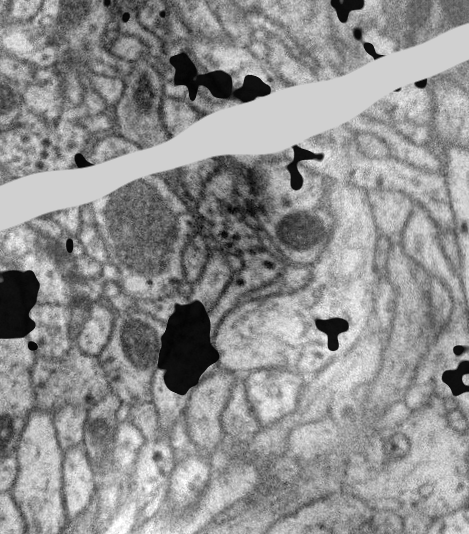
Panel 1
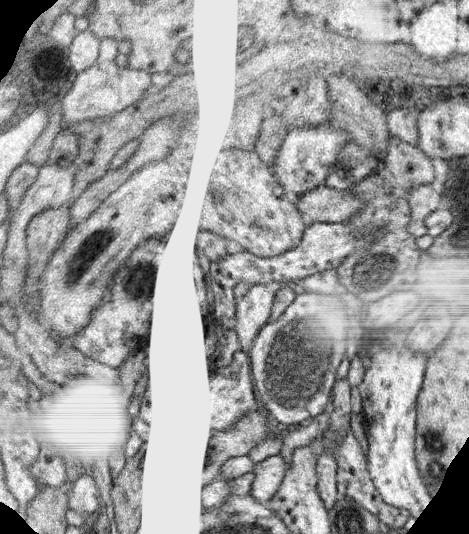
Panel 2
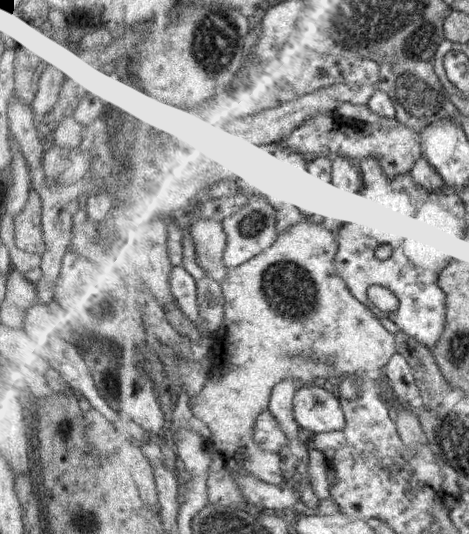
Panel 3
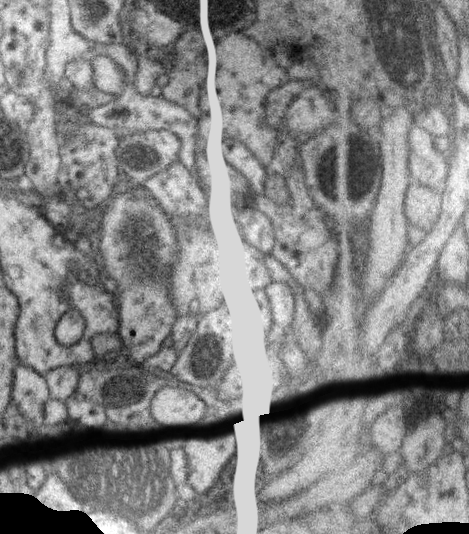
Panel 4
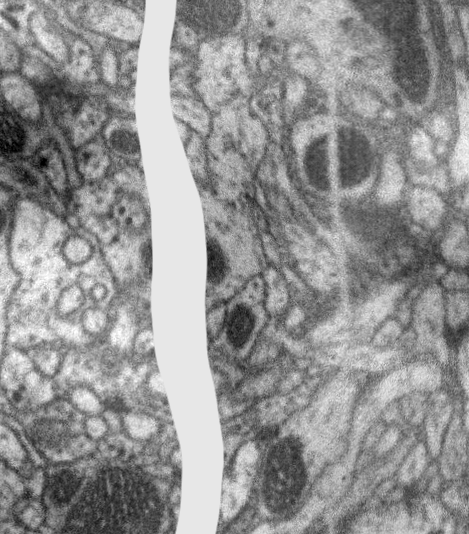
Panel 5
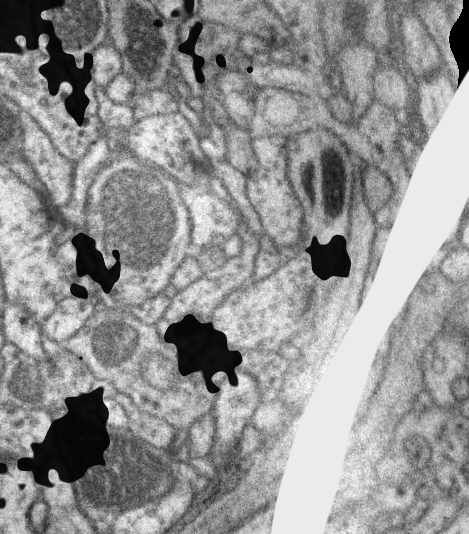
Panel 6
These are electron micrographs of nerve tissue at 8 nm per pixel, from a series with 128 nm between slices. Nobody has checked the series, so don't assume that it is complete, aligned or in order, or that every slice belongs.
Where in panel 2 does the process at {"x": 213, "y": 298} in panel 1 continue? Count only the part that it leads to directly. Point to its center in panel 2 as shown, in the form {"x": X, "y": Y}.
{"x": 250, "y": 313}

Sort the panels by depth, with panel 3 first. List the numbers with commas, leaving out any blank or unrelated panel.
3, 5, 4, 6, 2, 1

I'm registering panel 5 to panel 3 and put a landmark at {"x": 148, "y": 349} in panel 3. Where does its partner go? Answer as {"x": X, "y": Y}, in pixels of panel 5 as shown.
{"x": 313, "y": 196}

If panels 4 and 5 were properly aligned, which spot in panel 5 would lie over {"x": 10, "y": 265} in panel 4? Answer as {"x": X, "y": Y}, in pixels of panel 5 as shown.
{"x": 18, "y": 246}

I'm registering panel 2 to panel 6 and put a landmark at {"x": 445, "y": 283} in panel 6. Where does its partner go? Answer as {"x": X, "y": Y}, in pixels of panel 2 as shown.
{"x": 79, "y": 143}

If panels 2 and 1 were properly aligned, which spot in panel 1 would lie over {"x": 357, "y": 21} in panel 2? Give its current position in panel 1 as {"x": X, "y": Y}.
{"x": 311, "y": 529}

